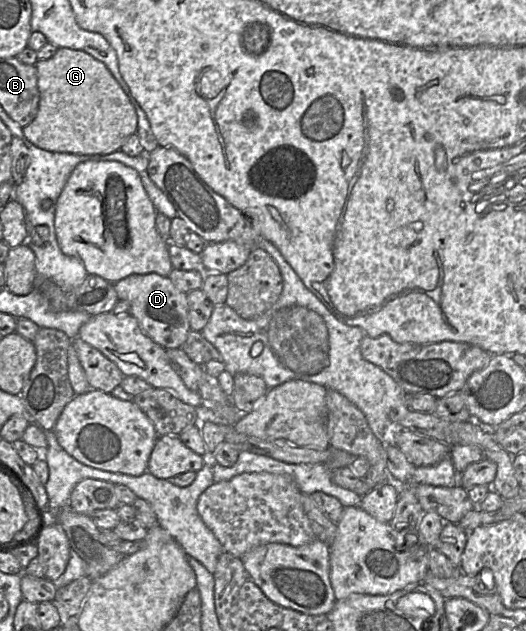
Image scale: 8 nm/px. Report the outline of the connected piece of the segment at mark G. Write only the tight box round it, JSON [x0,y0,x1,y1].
[22,48,137,155]

